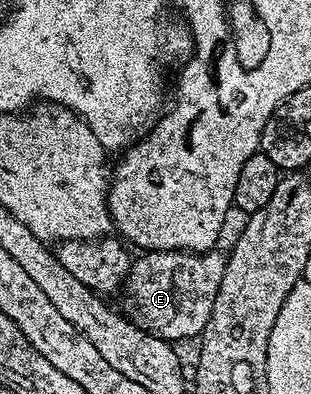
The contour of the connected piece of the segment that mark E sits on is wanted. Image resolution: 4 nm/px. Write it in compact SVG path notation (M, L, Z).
M212 250L209 252L148 252L144 251L142 254L136 255L131 262L131 269L127 271L127 278L125 281L125 293L131 299L131 308L139 315L137 317L137 324L144 331L151 333L161 339L169 336L188 336L193 332L198 332L199 328L203 327L203 321L207 320L208 312L211 310L211 299L215 294L215 290L219 285L220 272L227 267L227 257L219 250Z

